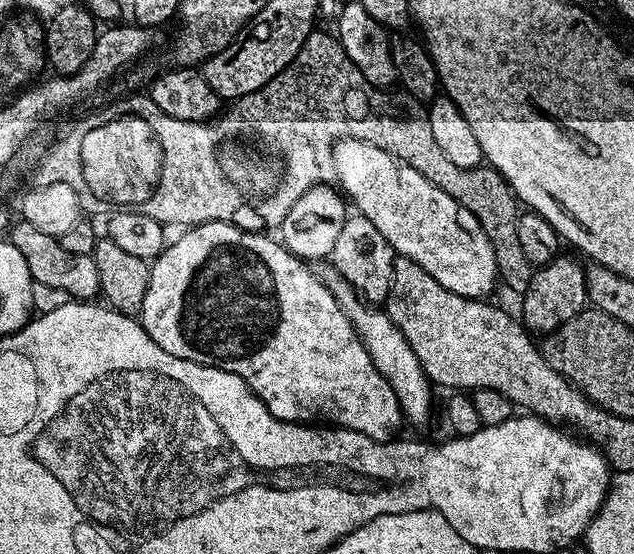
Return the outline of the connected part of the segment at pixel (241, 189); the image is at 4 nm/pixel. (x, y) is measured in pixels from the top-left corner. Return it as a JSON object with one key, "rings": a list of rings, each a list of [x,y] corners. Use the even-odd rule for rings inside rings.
{"rings":[[[313,32],[302,44],[298,56],[294,56],[294,60],[285,70],[278,72],[278,76],[274,76],[274,80],[270,80],[265,86],[250,92],[246,96],[235,99],[229,105],[232,106],[229,110],[227,108],[221,109],[219,113],[205,121],[191,122],[190,120],[178,120],[174,116],[166,116],[166,112],[162,112],[162,108],[158,108],[158,104],[154,104],[151,96],[144,95],[143,98],[140,94],[134,95],[133,98],[120,98],[117,102],[112,102],[109,106],[104,106],[101,110],[96,110],[93,114],[88,114],[85,118],[78,119],[45,152],[44,159],[41,160],[40,167],[36,170],[35,185],[68,185],[73,190],[74,196],[78,196],[78,204],[85,215],[104,214],[103,216],[111,216],[113,214],[121,214],[122,212],[134,212],[142,216],[150,216],[155,222],[160,223],[165,228],[171,228],[171,226],[191,228],[201,226],[207,222],[228,222],[231,226],[237,226],[239,230],[264,232],[269,229],[267,226],[279,228],[286,220],[286,212],[290,212],[290,208],[294,208],[294,200],[298,200],[298,196],[302,196],[302,192],[310,192],[310,188],[314,188],[318,184],[328,184],[333,181],[332,143],[346,138],[357,138],[363,142],[374,144],[386,152],[390,152],[396,158],[399,158],[401,162],[410,164],[410,168],[422,172],[422,176],[426,176],[426,180],[430,180],[430,184],[442,188],[442,192],[446,192],[446,196],[454,196],[454,200],[458,200],[458,204],[465,206],[480,221],[486,236],[490,240],[490,244],[494,248],[496,272],[499,281],[503,285],[505,282],[510,289],[516,290],[516,292],[522,292],[528,286],[534,268],[530,264],[530,260],[526,260],[526,255],[522,253],[522,248],[518,244],[518,216],[522,213],[522,210],[518,205],[516,195],[512,193],[511,188],[508,186],[508,181],[498,171],[489,168],[487,165],[481,164],[476,167],[460,168],[453,161],[449,161],[445,153],[442,152],[440,145],[434,140],[433,129],[430,128],[430,120],[428,119],[428,110],[425,103],[418,101],[414,96],[401,92],[399,89],[381,88],[370,84],[370,80],[366,80],[366,76],[362,76],[362,72],[358,72],[354,60],[350,60],[350,56],[346,56],[339,37],[333,36],[331,33],[329,34]],[[304,142],[308,146],[316,146],[316,150],[320,154],[304,154]]]}

